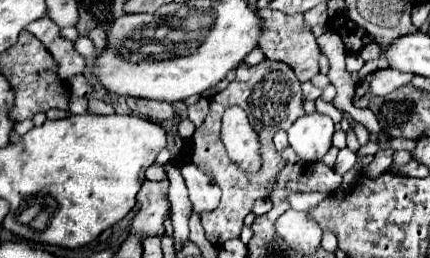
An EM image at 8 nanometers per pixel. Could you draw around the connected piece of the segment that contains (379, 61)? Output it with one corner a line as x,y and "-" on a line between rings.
382,46
382,49
380,51
380,55
377,59
372,60
370,62
366,62
364,66
361,68
361,70
358,72
358,77
360,78
354,78
353,74
351,74
352,80
354,82
362,81
364,77
372,72
376,72
380,69
385,69
388,67
387,59
384,57
384,51
386,51
387,46

